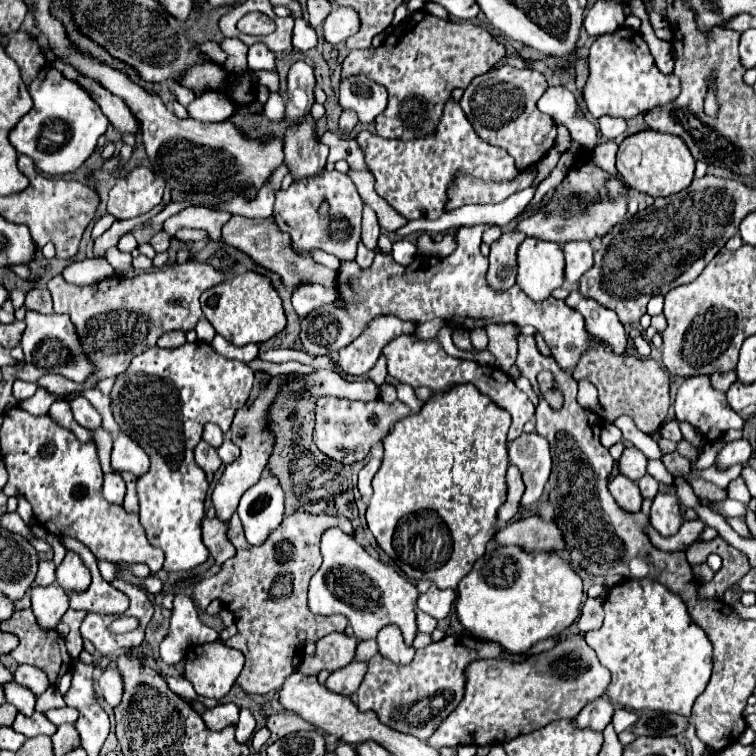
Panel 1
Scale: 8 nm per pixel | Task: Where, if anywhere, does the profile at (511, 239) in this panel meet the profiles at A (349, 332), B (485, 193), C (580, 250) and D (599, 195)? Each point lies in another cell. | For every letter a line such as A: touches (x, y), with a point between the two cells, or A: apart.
A: touches (490, 285)
B: apart
C: apart
D: touches (522, 232)

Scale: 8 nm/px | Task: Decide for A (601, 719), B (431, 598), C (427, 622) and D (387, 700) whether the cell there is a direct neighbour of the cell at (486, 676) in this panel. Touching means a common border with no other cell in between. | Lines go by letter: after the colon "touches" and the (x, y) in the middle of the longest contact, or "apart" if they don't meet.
A: touches (587, 704)
B: apart
C: apart
D: touches (465, 683)

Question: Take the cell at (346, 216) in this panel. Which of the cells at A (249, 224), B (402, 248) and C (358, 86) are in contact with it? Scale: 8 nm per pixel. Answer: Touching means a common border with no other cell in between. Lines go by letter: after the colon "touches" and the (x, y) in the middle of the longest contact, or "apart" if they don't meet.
A: touches (288, 238)
B: apart
C: apart

